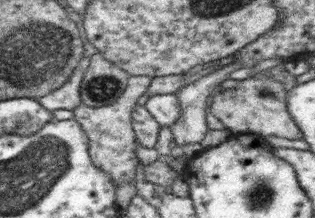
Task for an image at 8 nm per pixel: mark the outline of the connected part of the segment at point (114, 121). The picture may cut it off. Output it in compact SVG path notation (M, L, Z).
M128 75L125 88L115 104L100 107L79 104L72 110L72 119L79 122L81 131L89 138L89 154L93 163L107 172L115 183L115 187L123 183L134 184L133 180L129 180L129 178L133 178L133 166L135 166L134 135L131 131L130 114L137 98L146 92L151 79L152 77L145 75Z

